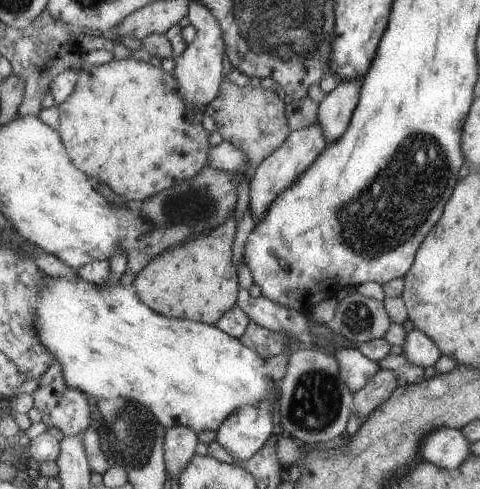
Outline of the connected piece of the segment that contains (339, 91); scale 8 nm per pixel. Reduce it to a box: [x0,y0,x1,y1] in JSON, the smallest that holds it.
[316,77,361,146]

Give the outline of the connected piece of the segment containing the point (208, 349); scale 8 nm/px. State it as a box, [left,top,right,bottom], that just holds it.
[33,277,278,433]

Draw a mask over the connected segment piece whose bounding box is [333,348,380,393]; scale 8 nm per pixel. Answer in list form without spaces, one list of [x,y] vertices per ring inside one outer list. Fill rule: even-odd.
[[[337,348],[333,354],[337,364],[340,365],[339,376],[353,393],[357,392],[361,386],[365,386],[380,370],[377,362],[369,360],[356,349]]]

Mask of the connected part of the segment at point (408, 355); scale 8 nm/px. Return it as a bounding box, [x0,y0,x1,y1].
[401,329,440,369]

